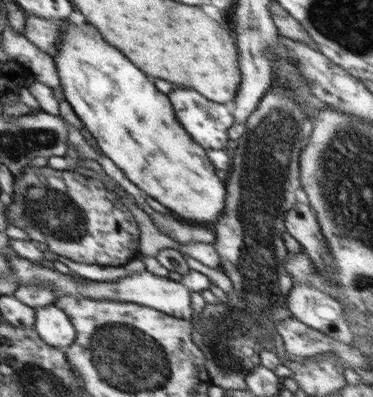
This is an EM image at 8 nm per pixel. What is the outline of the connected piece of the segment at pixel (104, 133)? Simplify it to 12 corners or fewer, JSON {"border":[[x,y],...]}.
{"border":[[66,19],[52,58],[112,162],[187,222],[227,190],[207,150],[100,32]]}

